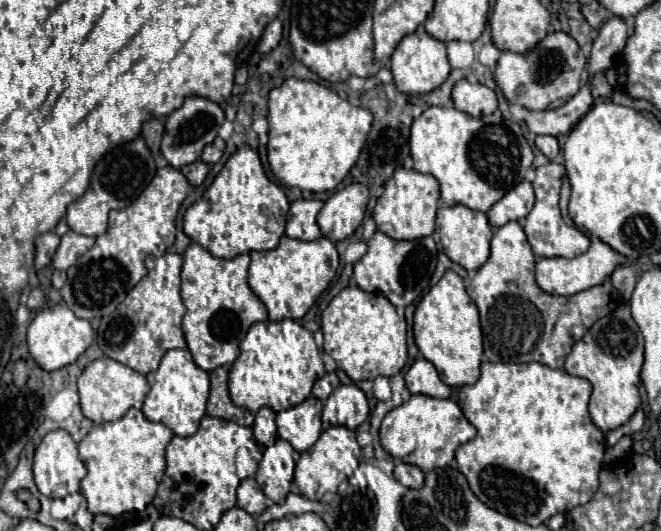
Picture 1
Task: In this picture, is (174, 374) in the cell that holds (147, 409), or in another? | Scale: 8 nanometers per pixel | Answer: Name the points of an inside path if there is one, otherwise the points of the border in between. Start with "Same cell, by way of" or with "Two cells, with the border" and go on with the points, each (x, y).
Same cell, by way of (148, 411), (159, 412), (165, 389)

